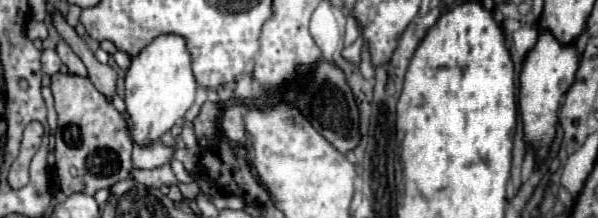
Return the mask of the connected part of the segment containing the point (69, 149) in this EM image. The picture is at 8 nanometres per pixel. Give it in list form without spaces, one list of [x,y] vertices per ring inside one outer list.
[[[58,72],[58,74],[52,76],[50,90],[52,90],[54,106],[56,106],[56,112],[58,112],[56,150],[54,150],[54,154],[56,154],[56,174],[60,178],[60,188],[62,188],[62,192],[66,196],[70,196],[74,192],[84,192],[84,194],[94,196],[98,190],[110,188],[118,180],[126,180],[126,178],[132,178],[132,180],[136,180],[136,182],[140,182],[140,184],[144,184],[148,188],[160,188],[160,186],[174,186],[176,184],[188,202],[194,202],[196,196],[202,194],[202,188],[200,188],[200,184],[196,180],[192,180],[190,184],[180,182],[172,174],[170,164],[164,164],[158,170],[138,170],[138,168],[134,168],[132,158],[130,158],[132,142],[130,142],[130,134],[128,134],[124,118],[120,116],[120,112],[110,102],[106,102],[106,98],[92,86],[92,82],[88,78],[74,76],[74,74],[60,74]]]

